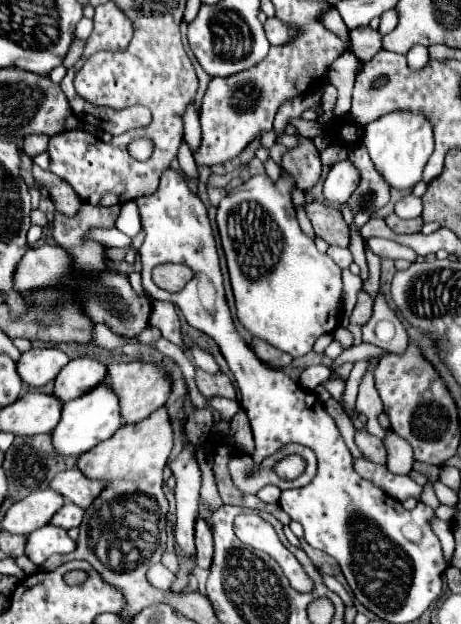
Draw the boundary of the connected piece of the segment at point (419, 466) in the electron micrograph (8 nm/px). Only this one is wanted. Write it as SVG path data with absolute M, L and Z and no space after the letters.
M415 461L413 463L413 469L416 471L422 471L422 473L426 474L428 480L432 482L438 480L441 472L441 467L439 466L428 465L425 463L420 463L418 461Z

